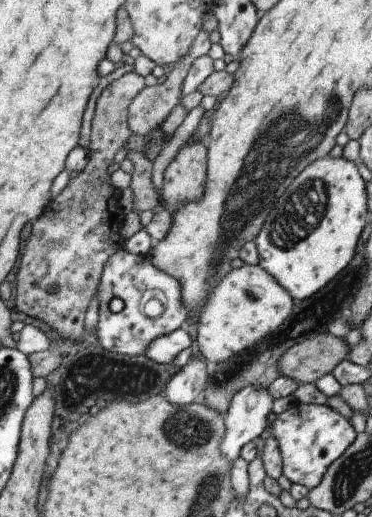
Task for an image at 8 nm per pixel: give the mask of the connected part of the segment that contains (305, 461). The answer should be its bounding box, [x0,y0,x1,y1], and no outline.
[270,401,356,489]

